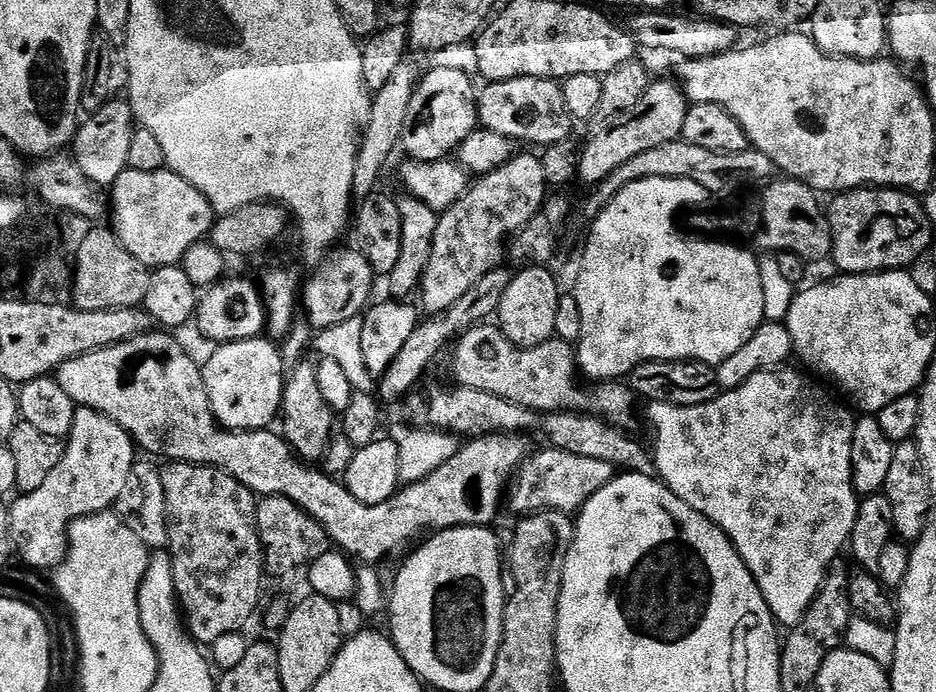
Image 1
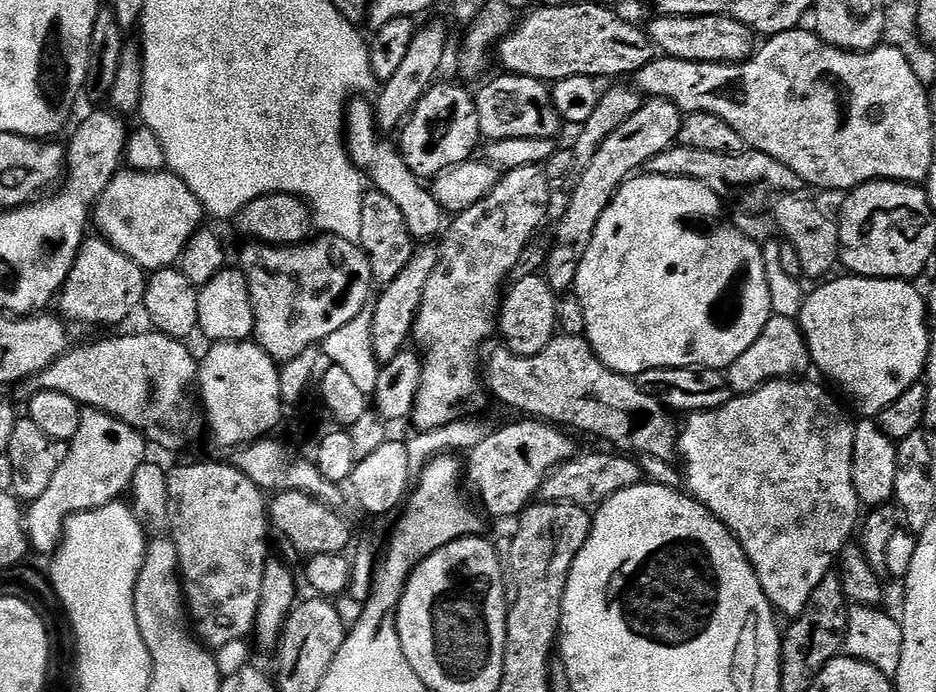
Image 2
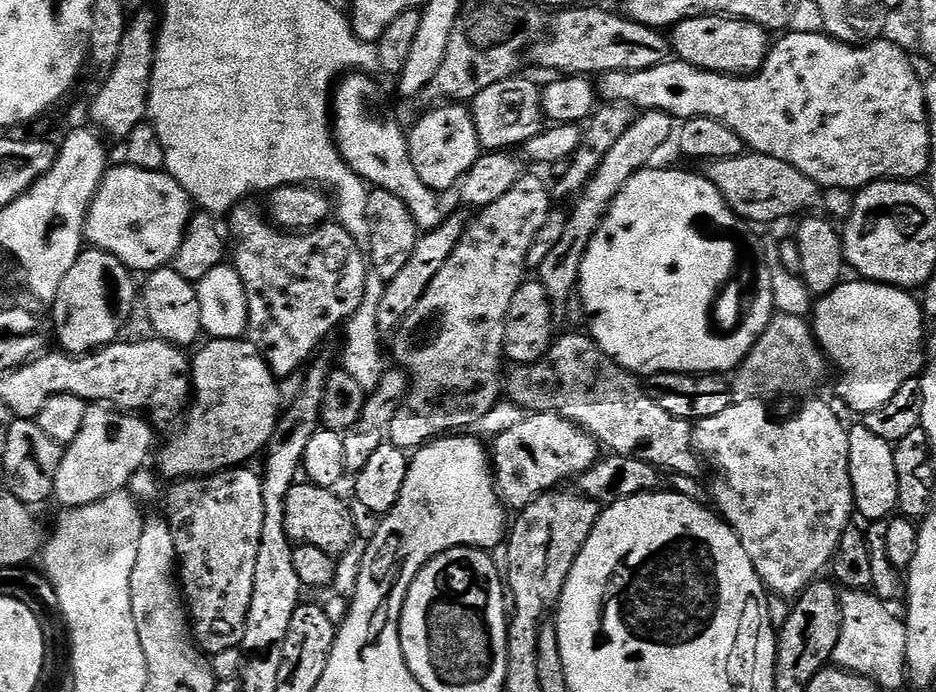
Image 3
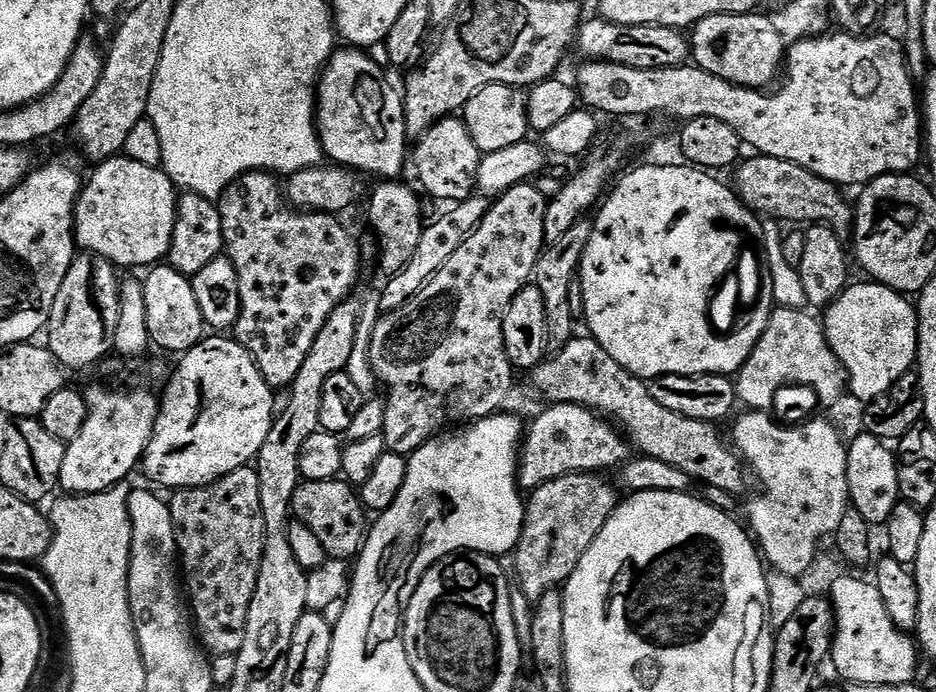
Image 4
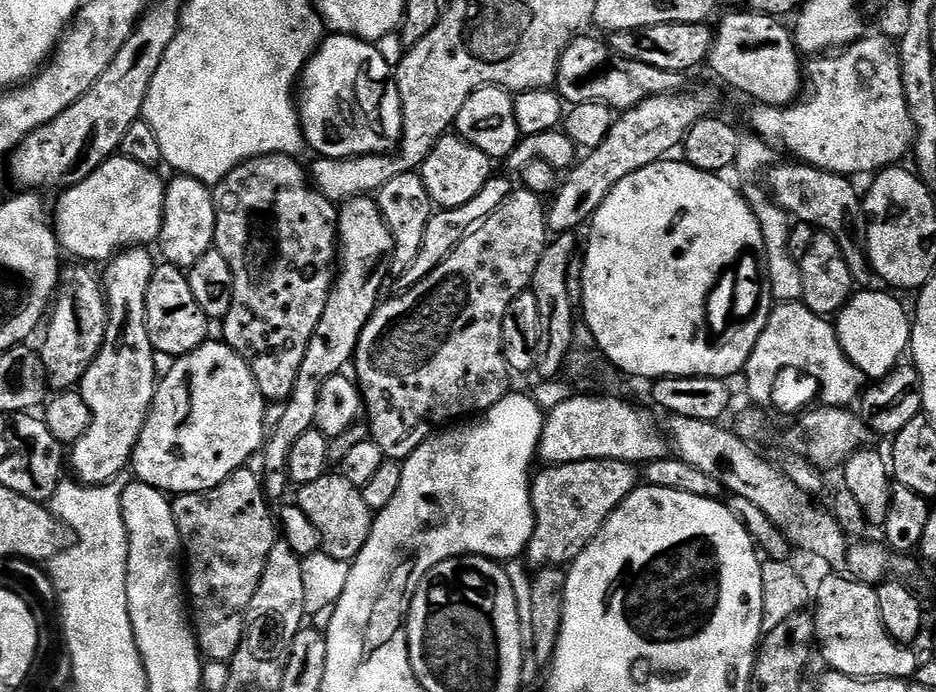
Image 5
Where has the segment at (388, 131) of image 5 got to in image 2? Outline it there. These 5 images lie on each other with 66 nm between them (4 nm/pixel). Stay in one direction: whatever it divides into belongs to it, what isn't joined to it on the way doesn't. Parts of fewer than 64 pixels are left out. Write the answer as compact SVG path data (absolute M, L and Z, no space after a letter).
M353 98L348 101L346 109L346 147L352 161L364 173L375 191L386 194L402 210L402 218L406 218L406 226L410 230L413 241L428 242L431 236L439 237L446 228L444 208L432 196L431 191L422 185L421 177L416 176L406 166L400 149L391 139L385 138L376 127L376 109L368 98Z

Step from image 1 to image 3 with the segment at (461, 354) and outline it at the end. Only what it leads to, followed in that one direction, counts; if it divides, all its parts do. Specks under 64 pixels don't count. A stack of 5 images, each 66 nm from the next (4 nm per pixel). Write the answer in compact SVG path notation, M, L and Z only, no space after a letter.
M587 335L564 336L561 340L559 337L543 360L509 369L502 376L503 395L526 411L556 412L587 430L609 453L617 456L636 456L655 464L657 469L668 468L669 473L701 475L693 425L662 410L645 389L643 392L636 385L635 375L609 366Z

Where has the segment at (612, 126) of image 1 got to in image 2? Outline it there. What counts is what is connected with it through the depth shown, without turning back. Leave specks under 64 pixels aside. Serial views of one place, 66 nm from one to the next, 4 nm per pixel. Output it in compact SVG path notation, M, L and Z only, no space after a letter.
M645 99L641 108L602 142L590 164L578 172L572 197L556 224L556 245L547 249L542 269L542 275L553 292L560 294L563 293L563 288L571 289L575 285L578 266L590 246L592 235L598 226L598 218L606 210L606 206L610 206L610 202L616 197L616 191L625 180L639 173L649 160L662 154L662 150L677 143L681 119L680 109L669 100Z

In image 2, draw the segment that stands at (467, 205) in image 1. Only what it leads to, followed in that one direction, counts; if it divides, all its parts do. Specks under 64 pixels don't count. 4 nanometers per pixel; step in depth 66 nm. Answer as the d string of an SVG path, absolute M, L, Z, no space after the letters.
M539 167L515 168L514 171L501 175L499 182L488 191L488 196L470 206L470 210L459 213L453 219L456 221L447 225L442 236L444 245L440 244L438 248L441 258L426 282L410 337L411 343L423 353L424 365L418 398L410 417L410 424L413 424L417 433L432 431L455 420L463 420L471 413L468 411L475 404L483 402L485 393L482 391L482 372L478 367L478 357L486 342L493 339L492 332L494 336L497 331L498 309L502 303L502 289L508 274L514 262L522 258L522 250L533 243L535 236L532 235L543 226L544 219L548 216L548 203L552 200L552 192L548 188L551 188L550 181Z

